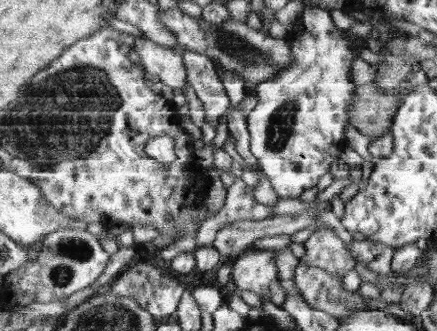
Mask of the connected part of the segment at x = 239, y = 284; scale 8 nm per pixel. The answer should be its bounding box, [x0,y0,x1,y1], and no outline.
[230,251,288,307]

